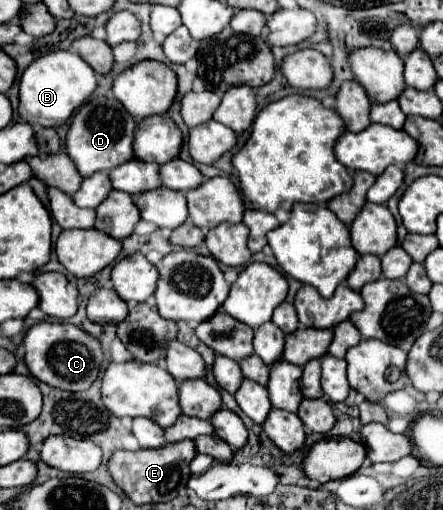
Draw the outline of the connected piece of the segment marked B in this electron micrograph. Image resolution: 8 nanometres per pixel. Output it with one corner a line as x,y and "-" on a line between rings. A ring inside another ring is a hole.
59,50
37,58
21,76
19,84
19,116
35,128
57,128
65,124
73,112
97,88
95,70
77,56
77,52

